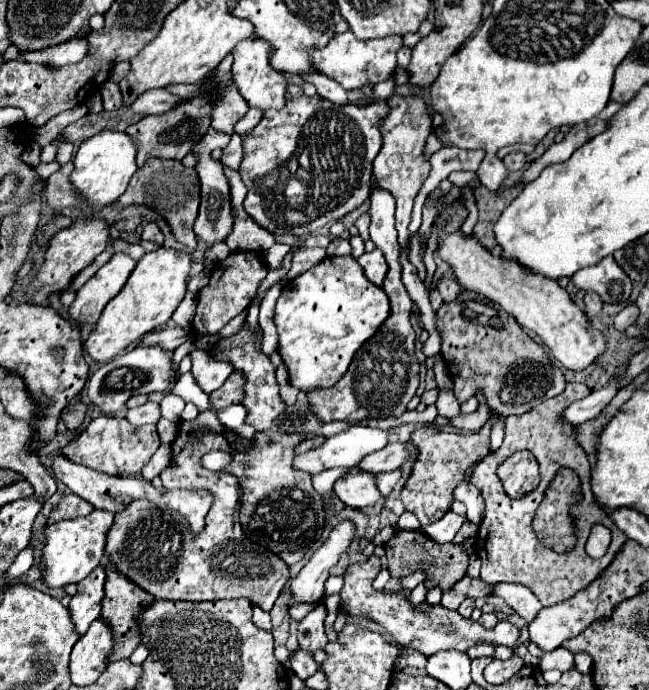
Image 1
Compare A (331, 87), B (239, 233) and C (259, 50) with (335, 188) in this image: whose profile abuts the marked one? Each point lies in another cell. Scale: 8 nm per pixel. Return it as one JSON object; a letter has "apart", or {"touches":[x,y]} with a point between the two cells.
{"A":{"touches":[330,100]},"B":{"touches":[247,212]},"C":{"touches":[281,108]}}

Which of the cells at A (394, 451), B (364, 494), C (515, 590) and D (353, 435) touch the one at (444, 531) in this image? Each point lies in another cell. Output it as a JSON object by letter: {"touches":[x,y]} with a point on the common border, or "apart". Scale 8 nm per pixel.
{"A":"apart","B":"apart","C":"apart","D":"apart"}

